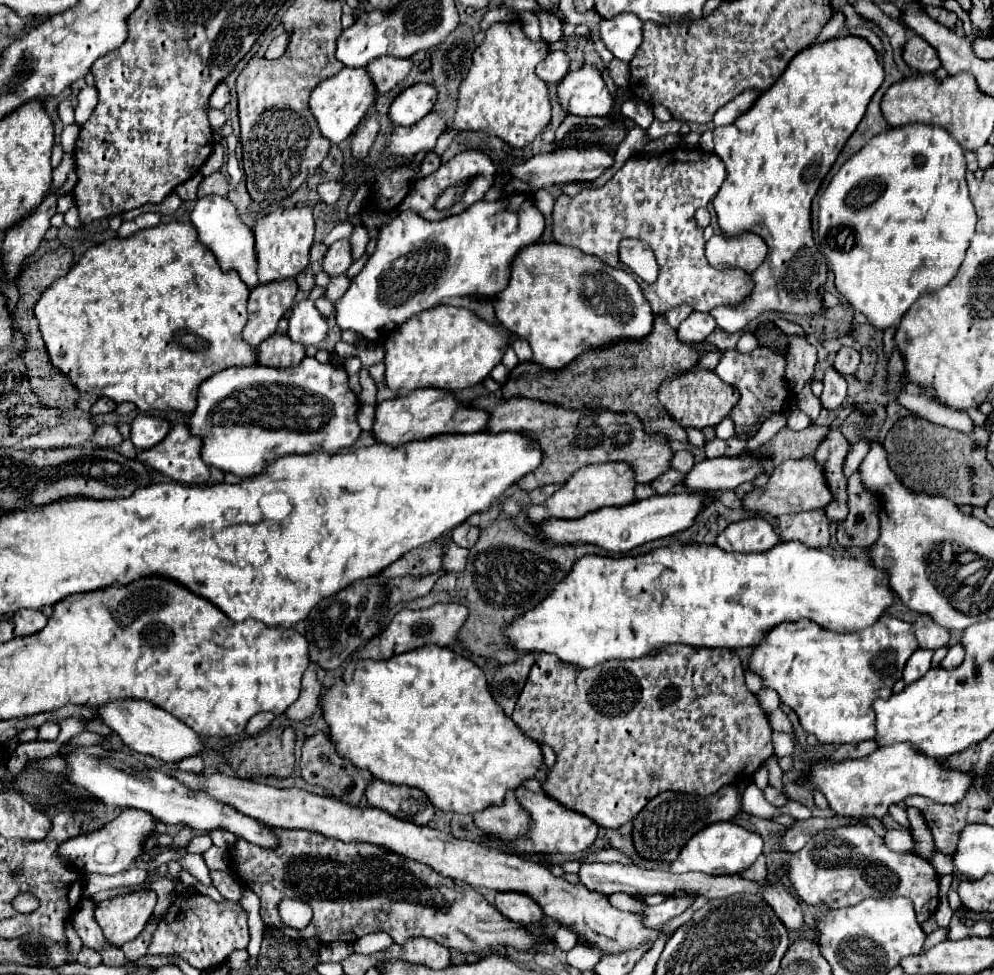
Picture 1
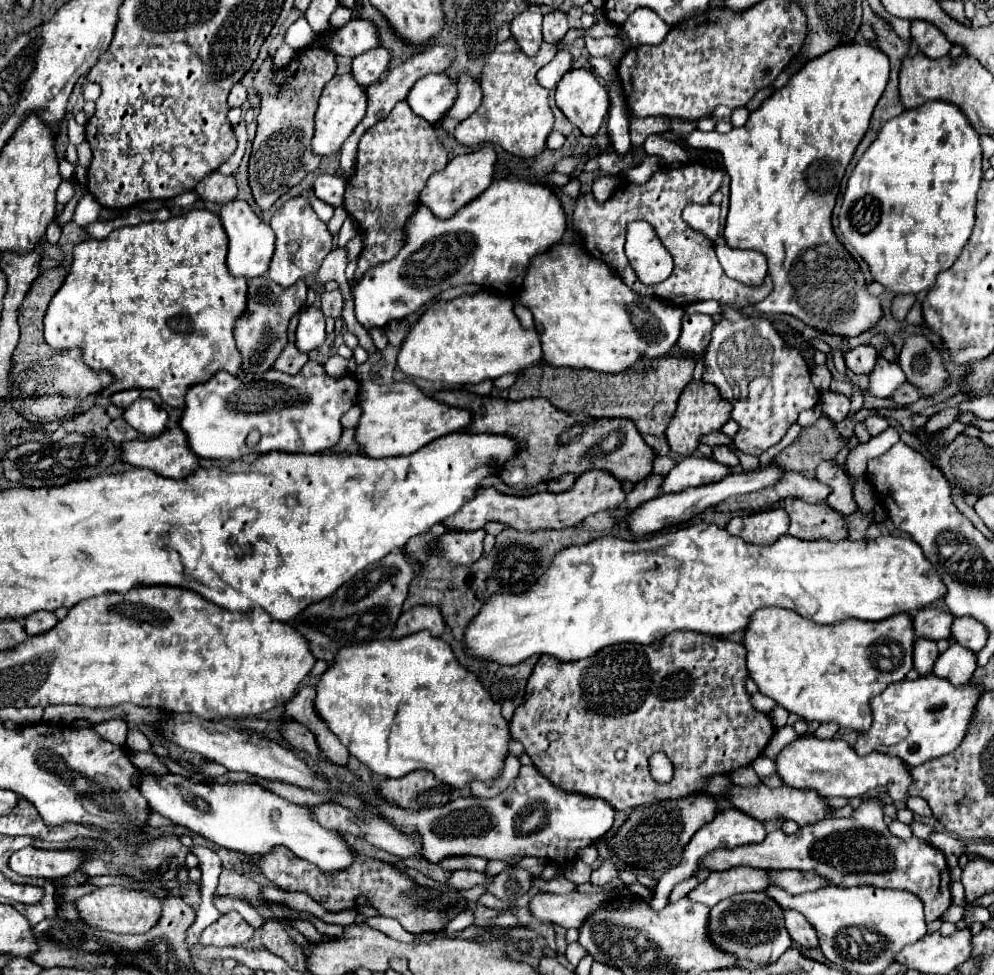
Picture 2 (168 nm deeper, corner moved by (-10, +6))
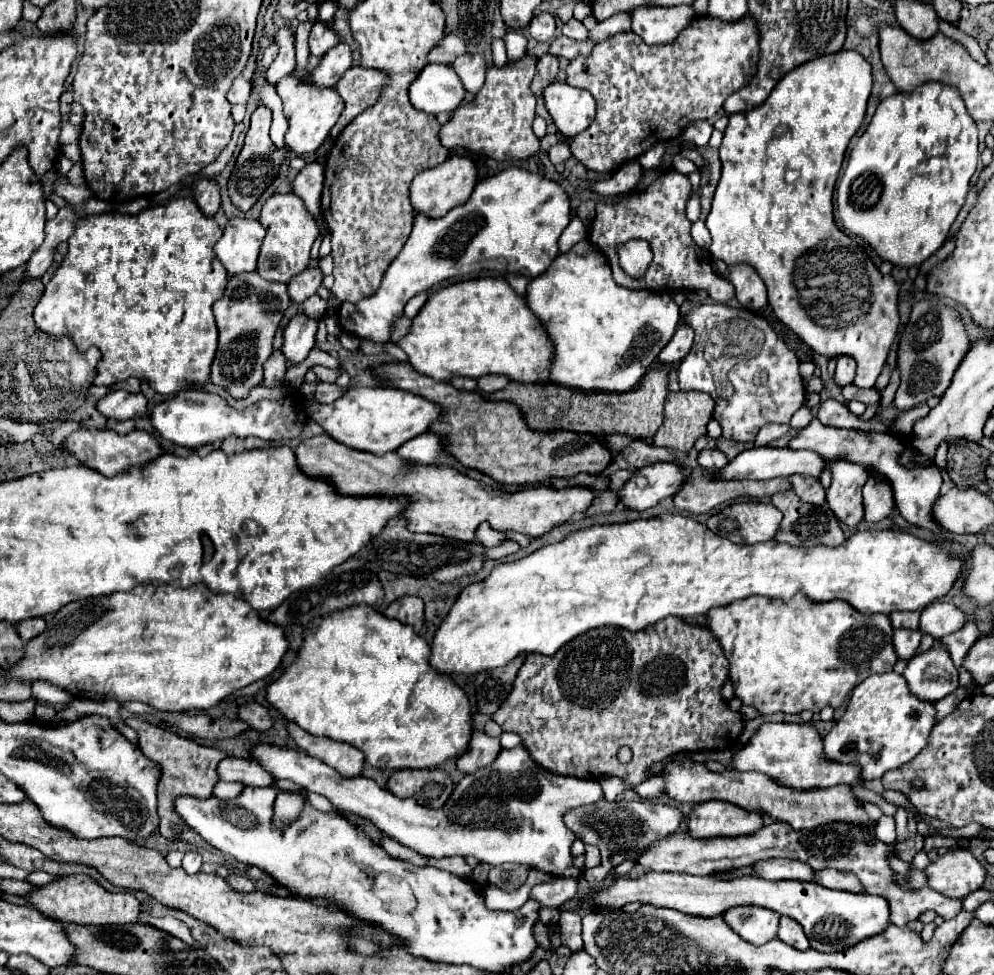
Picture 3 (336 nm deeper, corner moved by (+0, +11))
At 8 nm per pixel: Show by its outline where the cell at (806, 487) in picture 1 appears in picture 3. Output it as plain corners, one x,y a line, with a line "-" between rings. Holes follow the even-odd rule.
694,468
688,476
688,482
680,488
680,492
674,496
674,504
680,510
688,510
694,514
706,514
710,510
714,510
716,506
730,502
730,500
738,500
738,498
764,498
764,496
774,496
776,492
788,492
792,490
786,478
774,478
774,480
766,480
766,482
716,482
712,472
706,472
704,468

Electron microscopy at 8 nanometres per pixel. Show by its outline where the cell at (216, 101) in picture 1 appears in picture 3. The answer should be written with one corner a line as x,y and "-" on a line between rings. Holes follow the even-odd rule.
240,76
234,80
234,84
228,92
228,102
230,104
246,104
246,100
250,98
250,92
252,92
252,84

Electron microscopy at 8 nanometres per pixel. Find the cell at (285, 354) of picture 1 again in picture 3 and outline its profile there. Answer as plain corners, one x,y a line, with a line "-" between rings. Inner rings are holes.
276,350
264,364
264,384
268,388
282,386
284,384
284,374
288,370
288,360
282,356
282,350

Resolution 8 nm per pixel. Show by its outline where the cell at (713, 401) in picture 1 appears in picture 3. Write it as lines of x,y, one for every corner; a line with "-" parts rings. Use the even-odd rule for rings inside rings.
672,392
664,406
664,424
654,434
654,446
688,452
696,438
706,436
706,424
714,414
714,398
704,392

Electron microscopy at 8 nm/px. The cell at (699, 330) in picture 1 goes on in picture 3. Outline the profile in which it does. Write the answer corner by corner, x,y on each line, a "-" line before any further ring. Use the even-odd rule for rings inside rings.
680,324
678,330
674,332
672,340
662,348
662,352
658,354
658,358
664,364
672,364
672,362
680,362
692,348
694,344
694,328

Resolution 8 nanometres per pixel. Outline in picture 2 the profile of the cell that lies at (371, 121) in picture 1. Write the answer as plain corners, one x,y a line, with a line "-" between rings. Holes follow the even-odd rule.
432,45
432,47
428,47
424,53
418,53
418,55
410,57
406,63
402,63
400,67
388,71
388,73
386,73
384,77
380,77
374,85
368,85
368,87
366,87
366,95
368,95
366,115
364,115
364,119
356,125
356,129
352,131
352,135
344,141
344,145
342,145
342,149
340,149
340,163
342,163
342,169
346,171
346,177
352,175
352,165
356,163
356,149
358,149
360,137
362,137
372,125
376,125
378,121
382,121
384,117
388,117
390,111
394,109
394,105
396,105
398,101
406,99
408,91
414,87
414,83
416,83
420,77
424,77
424,75
428,75
428,73
446,71
446,69
452,65
454,59
456,59
456,51
454,51
452,45

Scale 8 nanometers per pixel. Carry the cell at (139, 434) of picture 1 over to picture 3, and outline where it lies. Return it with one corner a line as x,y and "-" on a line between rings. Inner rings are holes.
116,390
108,392
96,408
106,416
114,420
136,420
148,414
148,402
142,392
130,394
126,390

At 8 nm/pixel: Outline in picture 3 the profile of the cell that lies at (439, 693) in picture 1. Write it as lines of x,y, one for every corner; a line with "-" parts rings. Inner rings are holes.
356,606
348,608
346,612
334,612
322,620
314,620
306,630
306,640
298,650
296,662
276,680
268,686
268,702
278,708
286,720
294,720
300,728
314,736
326,736
332,740
348,742
350,746
364,752
364,758
374,768
390,768
390,770
402,770
402,768
438,768
448,760
458,760
470,750
470,736
474,732
474,718
470,710
470,702
466,692
448,676
442,672
436,672
430,666
430,646
428,642
414,632
414,628
406,624
398,624
398,620
390,620
380,612
372,612
370,606

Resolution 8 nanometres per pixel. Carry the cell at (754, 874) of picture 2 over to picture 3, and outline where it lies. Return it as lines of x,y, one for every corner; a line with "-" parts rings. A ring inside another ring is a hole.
760,860
752,866
752,876
758,876
762,880
806,880
810,882
814,876
814,870
800,862
800,860

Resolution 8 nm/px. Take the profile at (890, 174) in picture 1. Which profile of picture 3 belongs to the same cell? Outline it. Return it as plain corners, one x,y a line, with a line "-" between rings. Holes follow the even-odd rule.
926,82
914,92
896,92
880,102
872,122
850,152
848,166
836,184
836,224
860,236
884,262
912,268
928,260
946,242
964,206
970,178
978,164
978,130
954,86

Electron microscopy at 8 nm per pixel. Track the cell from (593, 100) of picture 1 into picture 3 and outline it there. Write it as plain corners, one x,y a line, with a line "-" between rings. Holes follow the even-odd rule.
566,82
550,84
544,90
544,102
554,124
568,138
574,138
586,130
594,120
596,104
590,92
574,88

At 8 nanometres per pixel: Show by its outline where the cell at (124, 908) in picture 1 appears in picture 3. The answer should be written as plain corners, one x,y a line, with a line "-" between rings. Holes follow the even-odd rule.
72,874
62,876
52,884
40,886
34,894
28,896
28,900
48,918
60,920
60,922
72,922
72,924
130,924
138,920
140,914
140,902
134,894
122,892
114,894
104,890
94,878
86,874

